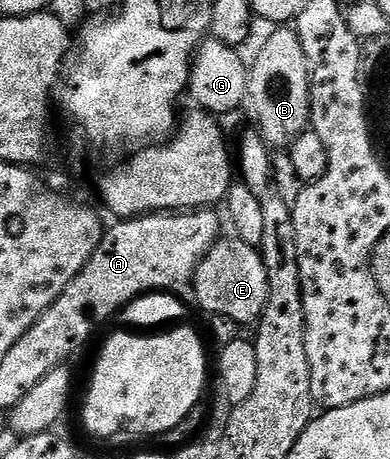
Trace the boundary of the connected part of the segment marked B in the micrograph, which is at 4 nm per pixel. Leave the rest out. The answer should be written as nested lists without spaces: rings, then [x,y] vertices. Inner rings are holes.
[[[275,28],[268,43],[261,48],[254,61],[249,62],[249,104],[254,104],[258,116],[257,128],[272,147],[290,146],[293,141],[311,128],[310,123],[310,68],[304,47],[298,38],[297,28]]]

